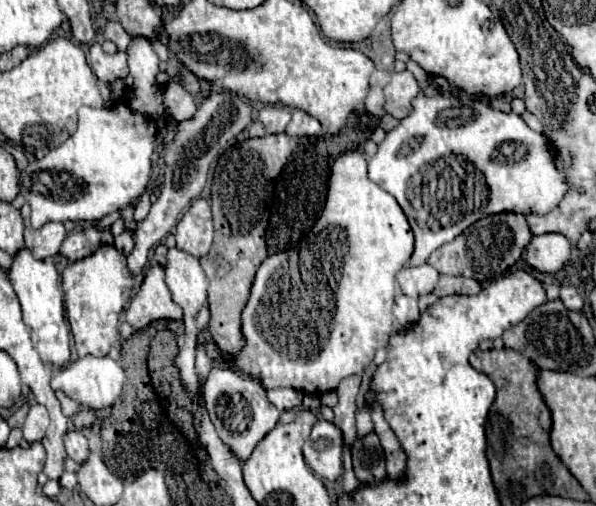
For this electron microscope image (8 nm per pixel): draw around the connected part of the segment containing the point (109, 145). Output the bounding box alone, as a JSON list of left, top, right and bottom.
[19,39,163,229]

